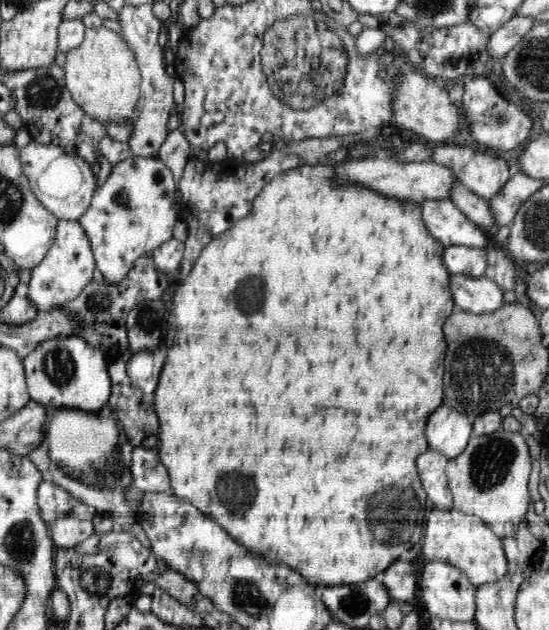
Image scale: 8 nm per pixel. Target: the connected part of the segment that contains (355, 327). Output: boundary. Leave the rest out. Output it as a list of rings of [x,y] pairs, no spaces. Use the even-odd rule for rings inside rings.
[[[301,167],[297,171],[287,171],[285,175],[279,176],[270,184],[264,185],[255,197],[253,207],[247,214],[247,217],[239,219],[231,229],[214,236],[213,241],[203,247],[199,259],[191,268],[187,279],[183,279],[178,285],[179,289],[173,295],[173,305],[171,305],[171,315],[169,315],[169,329],[166,331],[167,343],[167,361],[161,370],[157,389],[154,393],[153,408],[159,422],[158,445],[160,463],[167,468],[169,483],[172,493],[179,500],[187,501],[193,505],[199,512],[213,518],[228,535],[237,543],[247,548],[249,552],[255,551],[256,555],[262,555],[262,558],[268,564],[283,564],[299,572],[304,580],[315,587],[333,587],[341,585],[362,584],[370,578],[380,577],[382,584],[386,587],[389,596],[398,603],[413,601],[415,590],[417,590],[417,570],[411,562],[403,562],[399,559],[405,549],[413,547],[413,543],[420,543],[424,534],[426,523],[425,503],[426,491],[423,489],[418,469],[416,468],[416,459],[419,454],[425,453],[428,448],[426,439],[425,423],[431,416],[431,413],[441,406],[443,401],[443,353],[447,349],[444,339],[443,327],[444,321],[456,310],[453,296],[449,287],[450,271],[443,263],[441,254],[445,249],[444,245],[437,241],[424,227],[422,216],[420,215],[420,205],[411,200],[401,200],[396,197],[381,196],[380,193],[373,192],[365,187],[332,187],[329,183],[330,170],[324,167]]]

